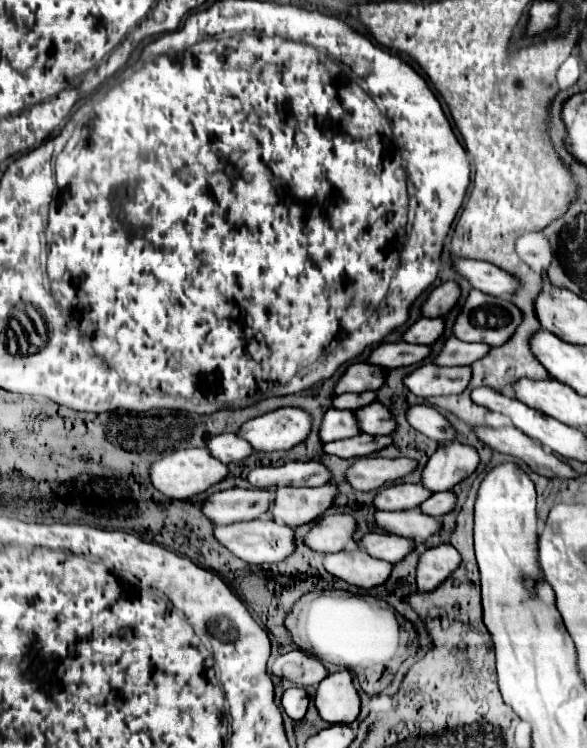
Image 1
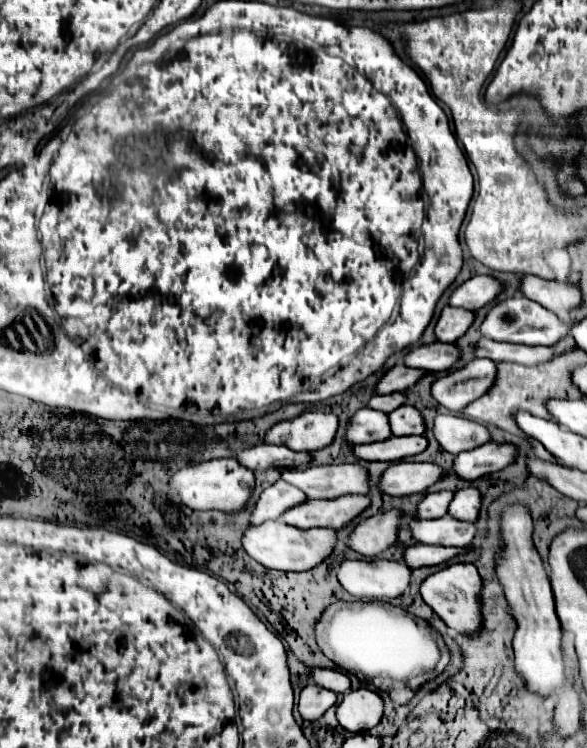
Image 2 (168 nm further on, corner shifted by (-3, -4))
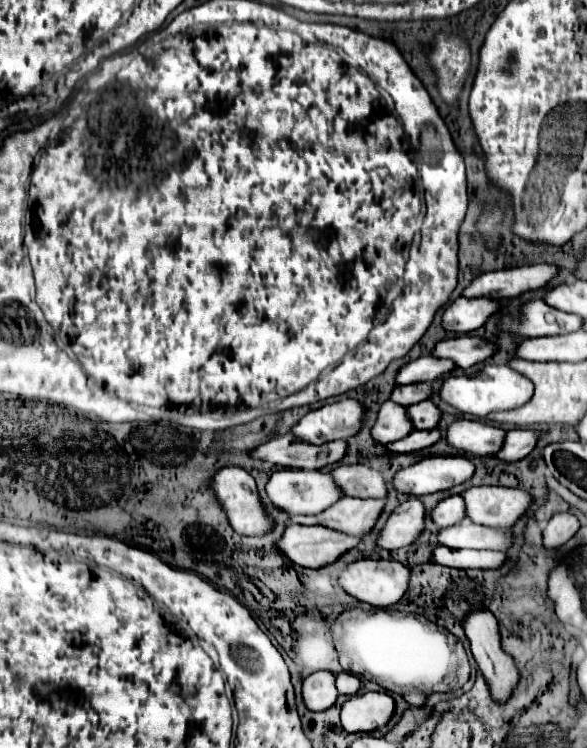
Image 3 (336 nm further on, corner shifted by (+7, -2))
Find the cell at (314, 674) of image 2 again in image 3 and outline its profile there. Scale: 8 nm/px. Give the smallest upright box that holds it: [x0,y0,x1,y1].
[335,671,361,695]

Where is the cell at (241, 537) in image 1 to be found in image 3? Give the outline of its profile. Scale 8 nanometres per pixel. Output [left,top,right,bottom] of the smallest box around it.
[279,523,359,569]

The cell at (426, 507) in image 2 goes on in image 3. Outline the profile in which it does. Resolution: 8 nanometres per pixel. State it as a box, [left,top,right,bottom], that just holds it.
[433,495,465,527]

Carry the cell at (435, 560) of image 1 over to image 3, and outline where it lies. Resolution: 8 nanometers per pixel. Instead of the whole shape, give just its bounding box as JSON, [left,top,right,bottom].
[463,609,519,703]

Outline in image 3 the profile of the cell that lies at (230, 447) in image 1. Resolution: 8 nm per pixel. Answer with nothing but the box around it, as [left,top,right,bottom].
[251,433,349,469]

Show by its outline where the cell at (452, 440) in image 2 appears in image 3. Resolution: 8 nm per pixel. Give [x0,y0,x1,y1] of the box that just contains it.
[445,419,505,457]

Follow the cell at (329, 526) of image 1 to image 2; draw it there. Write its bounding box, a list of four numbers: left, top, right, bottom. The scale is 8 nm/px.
[347,511,399,557]

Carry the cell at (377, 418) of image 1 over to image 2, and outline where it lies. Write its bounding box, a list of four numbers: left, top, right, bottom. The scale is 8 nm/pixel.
[389,405,425,437]

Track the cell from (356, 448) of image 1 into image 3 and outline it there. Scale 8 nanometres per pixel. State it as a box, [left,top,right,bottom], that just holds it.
[387,429,445,453]

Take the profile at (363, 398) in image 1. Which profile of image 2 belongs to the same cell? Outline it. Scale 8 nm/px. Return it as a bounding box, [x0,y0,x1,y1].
[367,393,405,413]

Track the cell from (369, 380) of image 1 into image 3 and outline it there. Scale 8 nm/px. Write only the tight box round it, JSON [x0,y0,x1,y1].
[397,355,457,385]

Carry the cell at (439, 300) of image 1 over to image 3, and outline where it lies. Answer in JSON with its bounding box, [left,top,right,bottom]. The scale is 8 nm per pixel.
[465,263,557,299]

